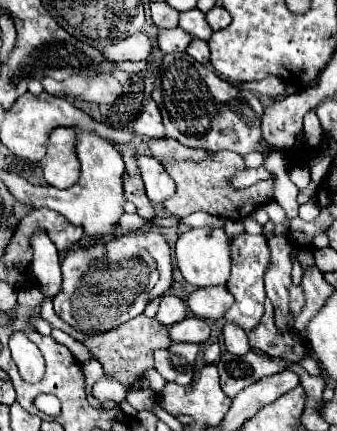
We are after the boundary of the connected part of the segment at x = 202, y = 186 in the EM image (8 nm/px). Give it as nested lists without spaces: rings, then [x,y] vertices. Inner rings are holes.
[[[228,150],[216,152],[204,162],[166,162],[164,166],[176,182],[176,194],[170,200],[166,200],[164,206],[170,214],[174,214],[178,218],[204,210],[204,212],[216,214],[220,218],[244,220],[250,212],[256,210],[256,206],[262,206],[262,204],[274,200],[274,181],[272,179],[258,182],[254,186],[250,186],[248,190],[234,190],[230,186],[230,178],[238,170],[246,170],[248,166],[244,164],[242,156],[228,152]]]

